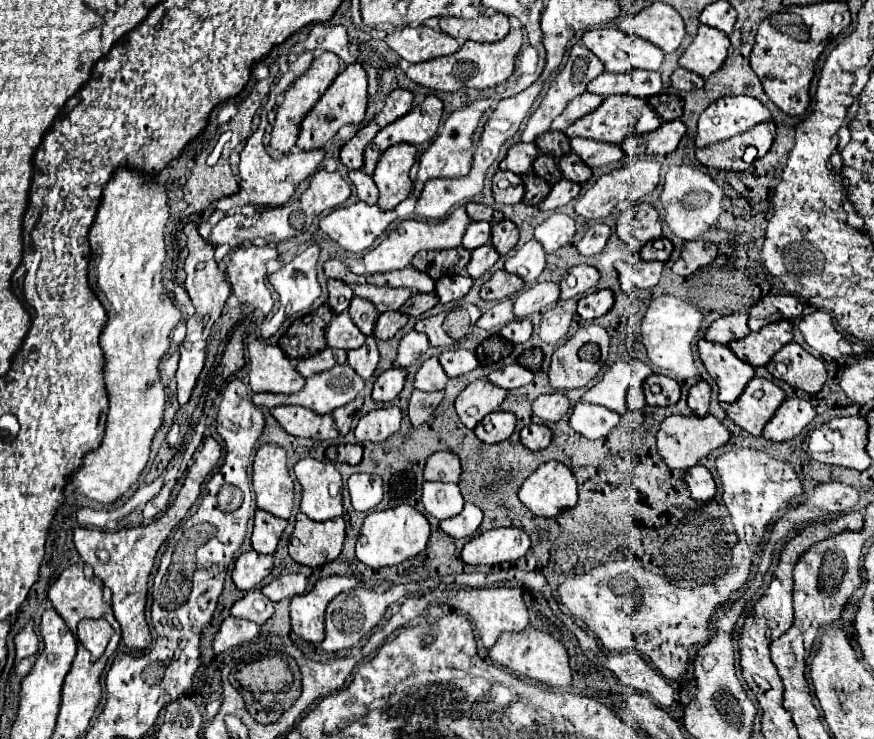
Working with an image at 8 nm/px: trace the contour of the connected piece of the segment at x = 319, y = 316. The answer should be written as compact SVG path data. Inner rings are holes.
M321 305L309 315L295 319L287 333L281 337L279 347L289 359L303 359L323 351L327 347L325 329L331 319L333 311L329 309L329 305Z

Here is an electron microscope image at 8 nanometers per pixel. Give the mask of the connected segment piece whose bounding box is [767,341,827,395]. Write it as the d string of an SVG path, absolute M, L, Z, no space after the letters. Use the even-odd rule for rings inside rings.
M789 343L785 345L781 351L777 351L773 355L773 359L767 365L769 373L777 379L783 379L785 383L803 389L807 393L817 393L821 391L825 379L827 379L827 371L825 365L821 363L821 359L813 357L811 353L807 353L799 343ZM777 363L785 363L787 365L787 373L779 375L779 371L775 369Z

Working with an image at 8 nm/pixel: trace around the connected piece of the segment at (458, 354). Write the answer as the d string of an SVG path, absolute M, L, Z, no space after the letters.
M455 349L455 351L443 351L439 355L439 363L445 369L449 377L459 377L463 373L473 371L479 363L477 357L467 349Z

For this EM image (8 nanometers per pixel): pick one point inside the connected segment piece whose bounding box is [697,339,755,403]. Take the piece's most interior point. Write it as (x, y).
(731, 374)

